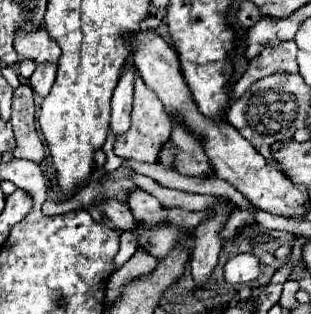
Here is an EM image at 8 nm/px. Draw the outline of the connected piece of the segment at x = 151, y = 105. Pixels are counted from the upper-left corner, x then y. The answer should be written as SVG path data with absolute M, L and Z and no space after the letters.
M143 80L135 82L135 98L133 98L133 112L131 112L131 130L127 130L127 138L123 142L115 142L115 154L121 158L133 158L139 162L157 162L159 150L171 138L171 120L163 110L157 94L149 90Z

